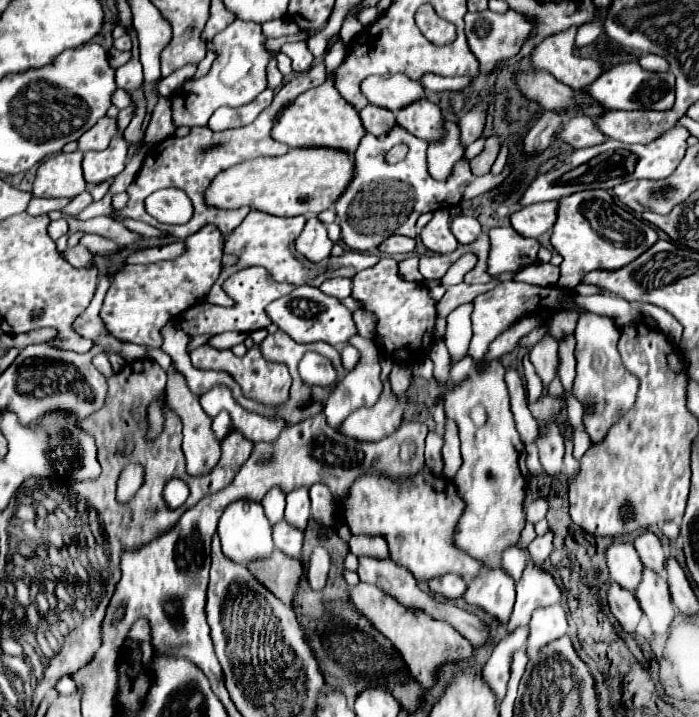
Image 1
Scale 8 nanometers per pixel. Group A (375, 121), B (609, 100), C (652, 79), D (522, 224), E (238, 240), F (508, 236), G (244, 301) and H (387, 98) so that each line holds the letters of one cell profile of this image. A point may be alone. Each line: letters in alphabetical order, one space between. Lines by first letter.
A
B C
D
E
F
G
H

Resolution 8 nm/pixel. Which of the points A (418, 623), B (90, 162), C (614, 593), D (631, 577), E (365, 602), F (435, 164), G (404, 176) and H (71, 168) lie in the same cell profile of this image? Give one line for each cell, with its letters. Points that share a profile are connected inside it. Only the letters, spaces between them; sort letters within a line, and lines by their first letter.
A E
B
C
D
F
G
H

